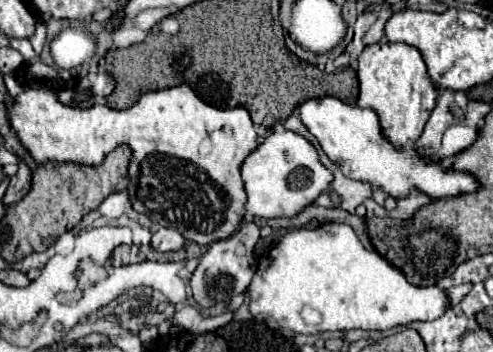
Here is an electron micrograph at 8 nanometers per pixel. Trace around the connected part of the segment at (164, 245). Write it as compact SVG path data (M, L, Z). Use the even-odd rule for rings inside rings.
M158 228L152 234L152 248L158 252L170 252L170 250L180 250L186 244L184 236L178 230L172 228Z

